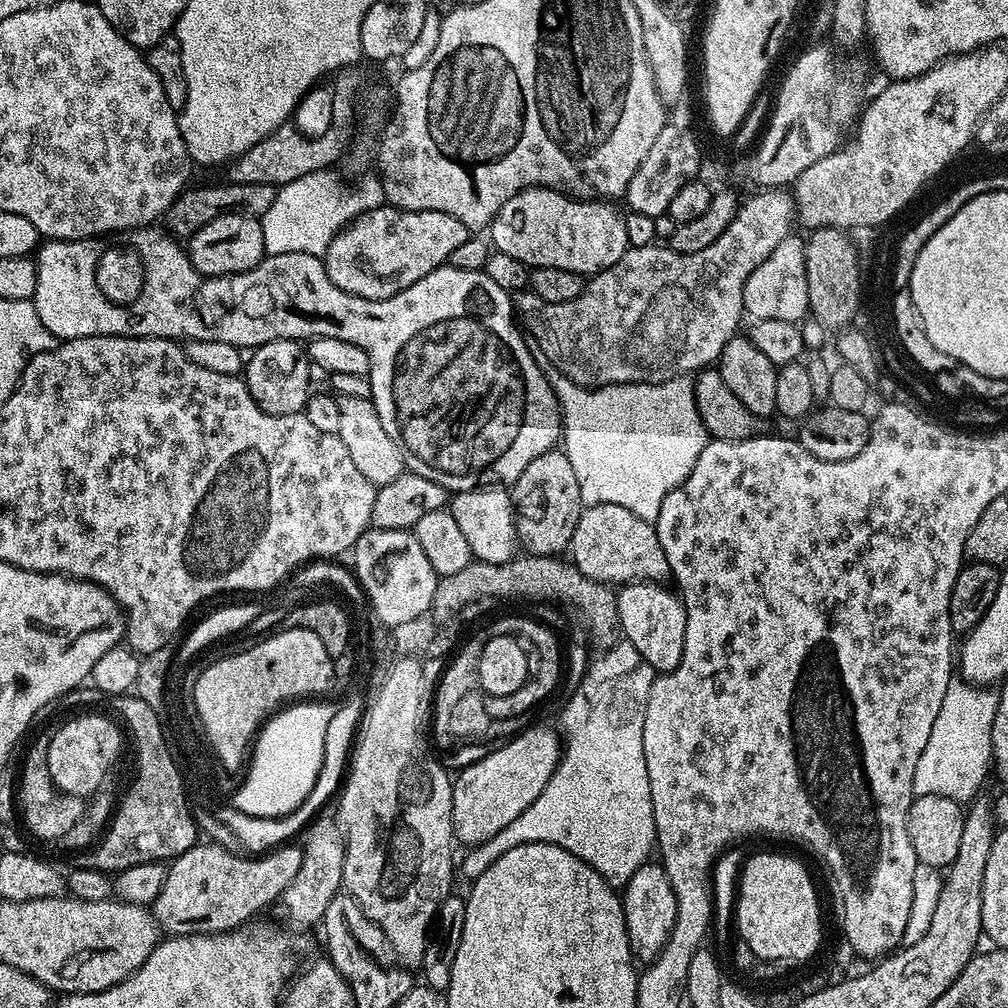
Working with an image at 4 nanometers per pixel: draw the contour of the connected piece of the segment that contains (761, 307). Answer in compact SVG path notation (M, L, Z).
M789 234L770 250L770 258L762 262L746 278L744 287L744 311L753 321L757 320L790 320L800 322L808 311L808 291L806 290L806 254L804 240Z

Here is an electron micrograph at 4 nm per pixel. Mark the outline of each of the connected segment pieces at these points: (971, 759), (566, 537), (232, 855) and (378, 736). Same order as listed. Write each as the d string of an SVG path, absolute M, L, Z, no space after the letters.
M954 678L946 686L942 710L938 710L930 738L926 738L918 766L914 766L913 797L938 794L961 802L969 799L968 776L980 780L990 772L994 714L998 714L999 697L999 691L991 687L970 684L960 678Z
M553 450L546 454L538 454L526 470L511 485L510 495L516 514L515 535L525 553L534 556L554 556L563 553L569 547L575 524L579 520L581 509L585 507L578 490L578 477L574 474L574 466L570 466L570 458L562 450Z
M197 842L167 865L168 873L162 882L162 890L150 905L152 917L165 933L172 936L199 936L213 932L230 932L247 925L264 907L275 905L280 895L294 882L298 866L302 866L303 847L281 846L267 854L237 854L223 843Z
M404 656L401 660L394 661L393 664L391 662L380 689L367 701L366 707L363 709L363 717L359 723L355 745L351 751L346 779L343 781L342 791L338 796L338 801L340 800L338 823L344 833L343 891L355 898L358 906L366 914L366 918L370 918L370 922L374 922L374 926L378 926L378 930L382 930L382 934L386 934L388 949L396 955L397 962L409 970L419 969L422 958L426 954L430 929L436 919L438 906L453 891L452 872L454 876L454 860L452 864L452 844L454 845L452 834L452 780L450 779L450 772L448 776L447 770L428 753L428 748L424 745L423 738L420 737L420 711L426 708L426 703L420 698L420 678L422 678L422 664L419 659L416 658L415 660L412 656Z

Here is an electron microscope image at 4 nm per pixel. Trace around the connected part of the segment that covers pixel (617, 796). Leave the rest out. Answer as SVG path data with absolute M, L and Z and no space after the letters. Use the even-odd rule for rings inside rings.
M616 642L611 645L609 652L604 652L600 657L593 659L588 665L588 671L584 673L582 682L578 687L571 689L568 705L564 708L564 713L560 716L559 727L562 729L562 751L560 761L554 770L554 774L546 786L542 790L542 794L538 794L538 798L534 798L534 802L530 802L530 806L526 806L526 810L522 810L522 814L518 814L518 818L514 818L514 822L510 822L510 826L503 828L498 834L494 834L494 838L490 838L485 844L478 844L467 849L468 852L464 856L464 861L459 861L458 872L465 876L468 882L477 880L494 862L498 862L498 858L502 858L502 854L506 854L506 850L514 850L514 846L522 846L523 844L553 844L554 846L562 846L562 850L566 850L570 854L574 854L574 858L578 858L595 870L604 880L611 883L612 887L620 890L628 883L628 879L634 874L634 870L638 870L638 866L649 863L651 854L653 855L656 848L656 827L654 826L654 806L650 802L650 778L646 774L646 754L642 754L642 726L646 726L646 702L650 698L650 686L656 681L658 675L656 669L650 666L650 662L646 662L646 658L642 658L642 654L638 654L638 650L634 650L634 646L627 642Z

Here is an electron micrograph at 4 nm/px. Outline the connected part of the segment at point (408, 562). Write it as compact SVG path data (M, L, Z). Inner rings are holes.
M369 527L351 549L351 556L356 563L354 575L367 596L371 615L376 615L382 623L396 630L406 622L421 619L431 609L438 577L434 566L430 566L430 558L418 546L415 531Z

